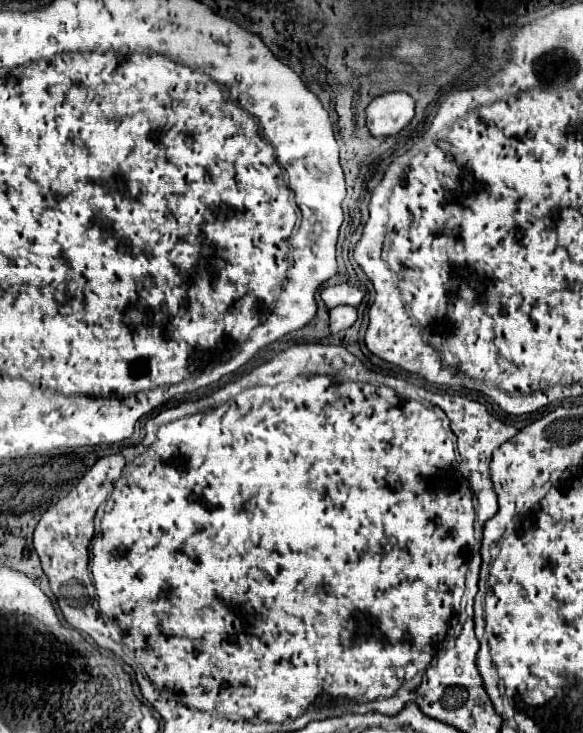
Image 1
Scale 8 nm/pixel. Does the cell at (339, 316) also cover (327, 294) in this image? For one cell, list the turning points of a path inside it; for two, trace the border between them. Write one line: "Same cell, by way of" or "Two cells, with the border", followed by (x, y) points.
Two cells, with the border (329, 310), (332, 310), (334, 309), (334, 307), (339, 306), (352, 306), (356, 308)

